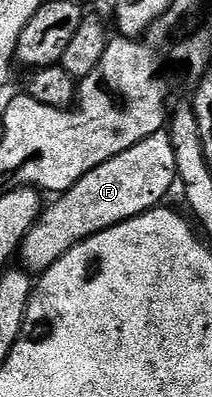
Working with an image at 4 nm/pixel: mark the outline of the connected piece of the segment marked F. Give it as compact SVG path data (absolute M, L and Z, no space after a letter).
M161 131L134 143L134 147L122 151L122 155L106 159L106 163L94 167L94 171L82 175L74 187L59 194L53 200L56 202L41 212L20 243L19 264L33 275L44 273L79 241L157 208L177 181L171 132Z

